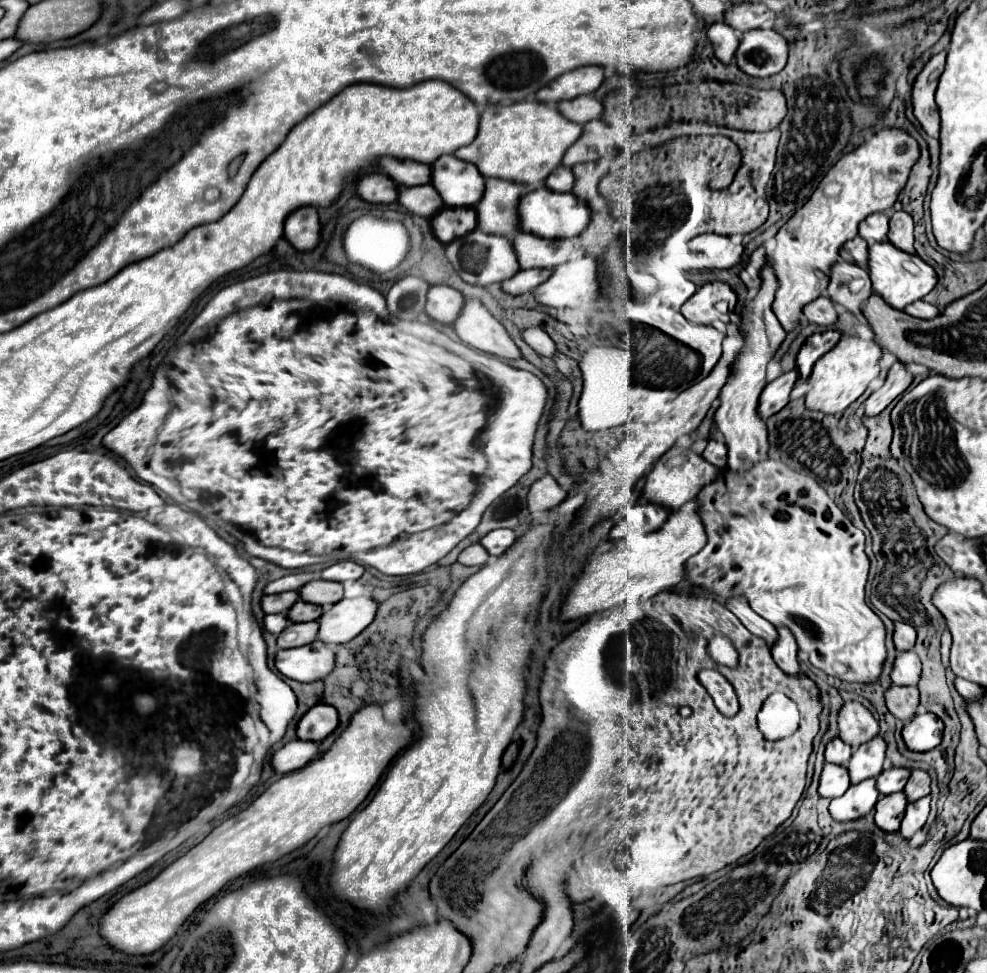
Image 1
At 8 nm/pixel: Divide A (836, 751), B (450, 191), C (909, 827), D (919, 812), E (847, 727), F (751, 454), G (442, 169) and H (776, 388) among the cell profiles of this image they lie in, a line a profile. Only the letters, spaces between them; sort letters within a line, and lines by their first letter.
A
B G
C D
E
F
H

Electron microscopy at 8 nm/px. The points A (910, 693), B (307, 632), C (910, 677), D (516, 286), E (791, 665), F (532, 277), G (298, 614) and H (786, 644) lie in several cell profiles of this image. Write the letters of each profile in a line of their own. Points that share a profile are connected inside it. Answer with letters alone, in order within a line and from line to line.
A
B
C
D F
E H
G

